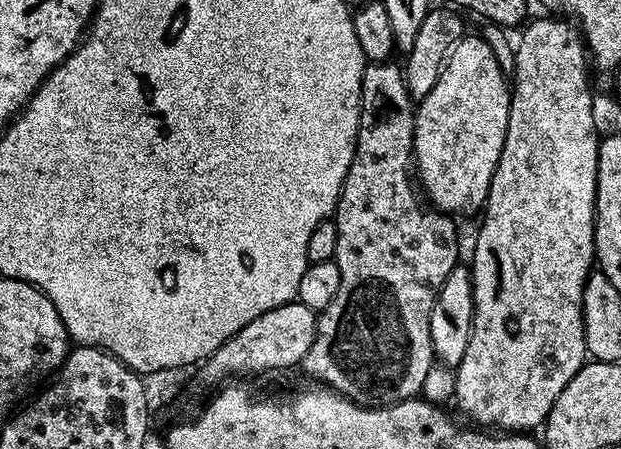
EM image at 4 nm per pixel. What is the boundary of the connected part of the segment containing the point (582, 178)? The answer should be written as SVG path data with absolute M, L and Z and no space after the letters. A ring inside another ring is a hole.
M547 17L535 19L522 28L523 36L517 39L515 50L515 73L510 88L509 125L505 133L505 145L495 166L489 185L487 201L482 208L483 224L475 235L475 248L471 251L471 284L473 285L473 333L455 371L454 406L459 406L468 415L472 424L483 429L498 429L503 433L531 433L542 428L553 401L561 397L561 389L573 381L573 377L583 364L588 362L585 345L585 325L583 324L583 290L585 281L593 270L595 258L595 194L597 193L597 161L599 160L600 132L595 132L595 107L591 104L591 83L587 80L589 52L580 28L566 18Z

